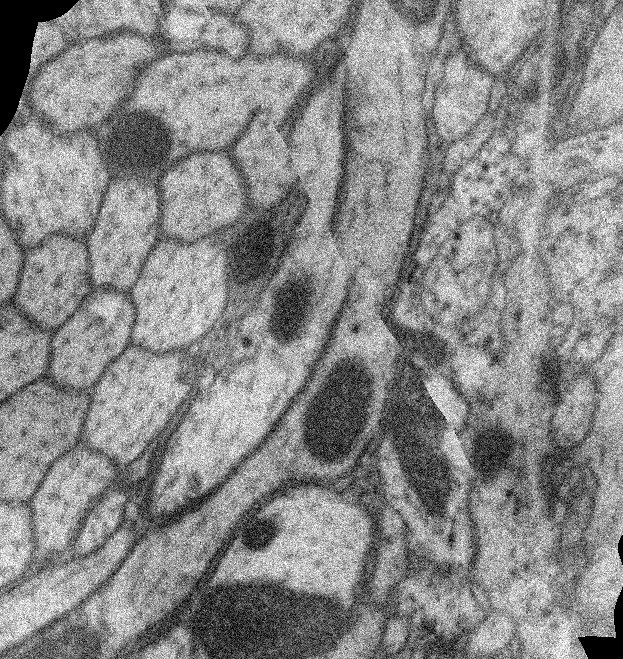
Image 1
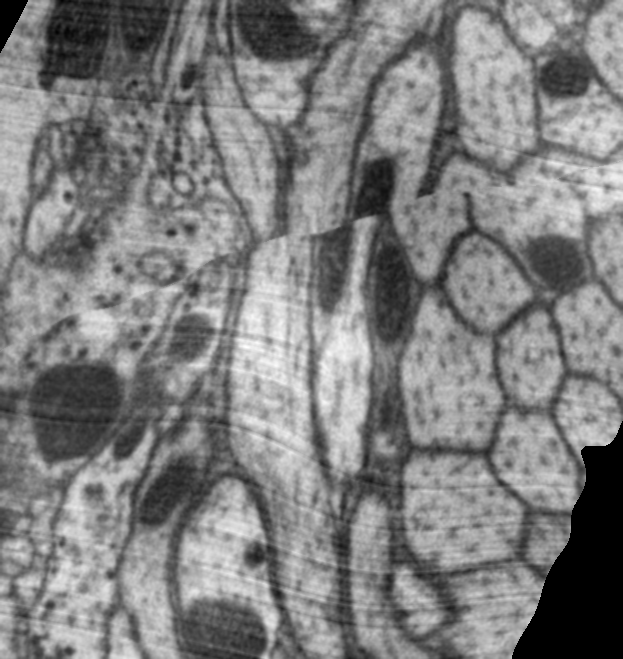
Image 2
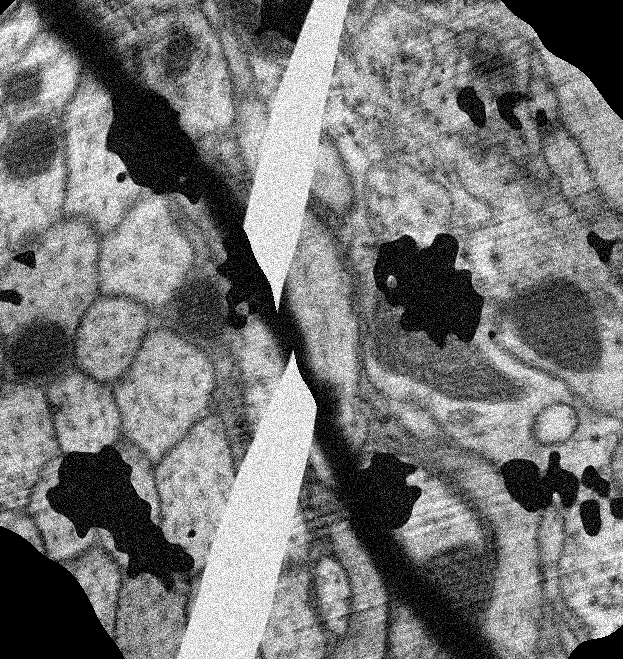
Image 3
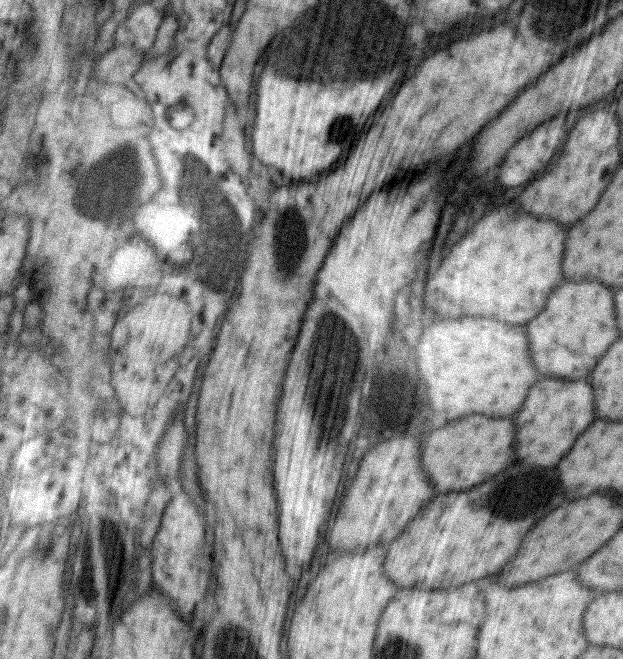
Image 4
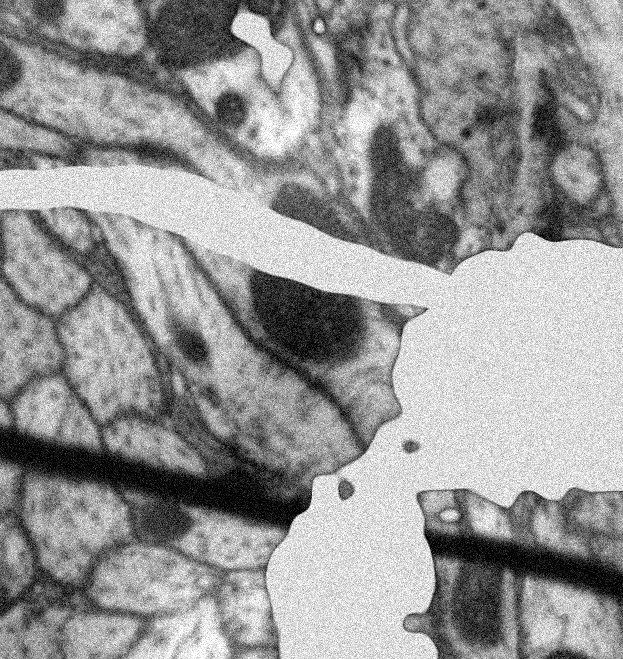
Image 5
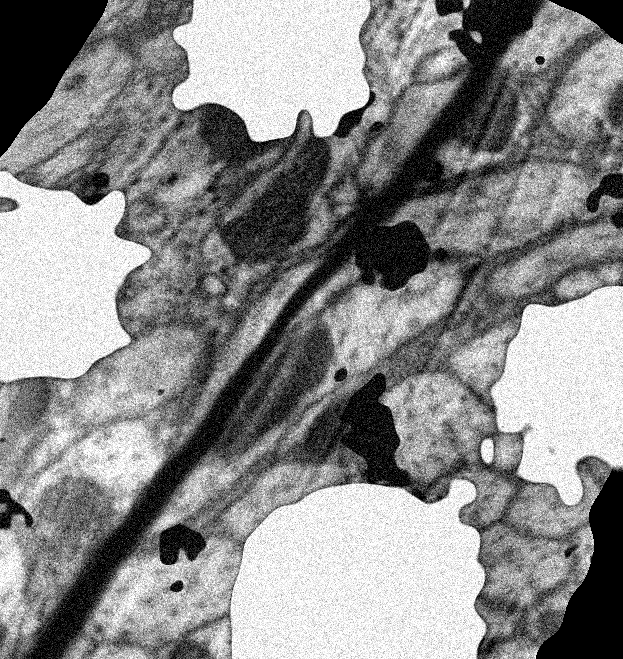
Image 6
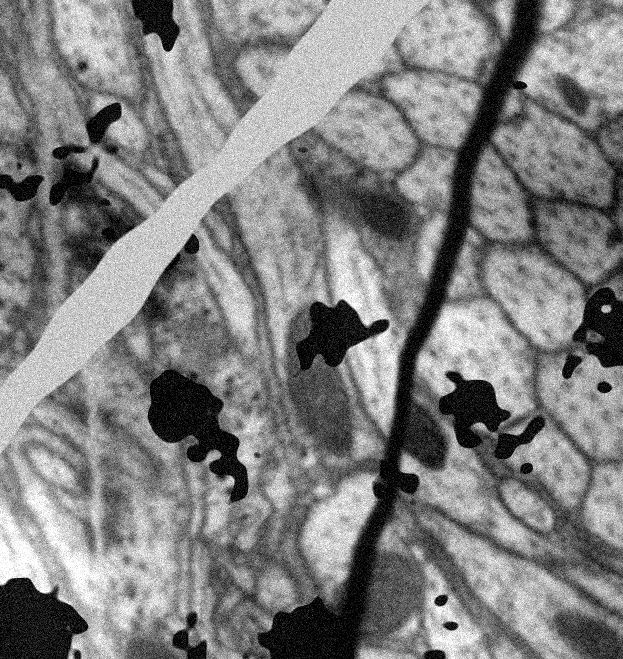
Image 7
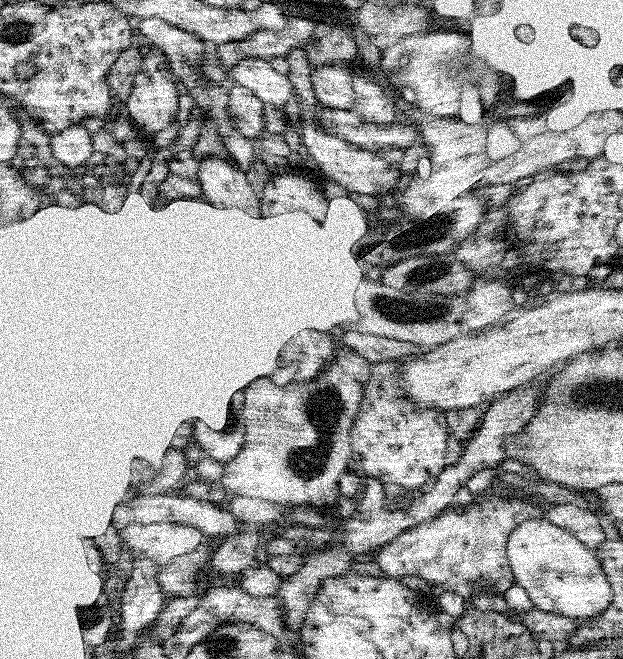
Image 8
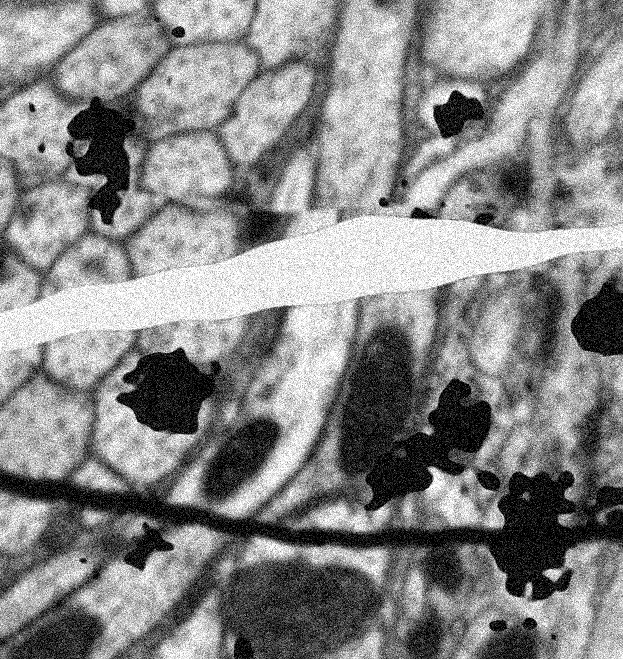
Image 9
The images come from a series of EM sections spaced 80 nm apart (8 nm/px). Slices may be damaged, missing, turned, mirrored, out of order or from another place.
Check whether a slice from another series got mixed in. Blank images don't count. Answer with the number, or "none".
8

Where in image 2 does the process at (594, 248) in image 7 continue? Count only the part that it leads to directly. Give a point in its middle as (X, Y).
(589, 414)

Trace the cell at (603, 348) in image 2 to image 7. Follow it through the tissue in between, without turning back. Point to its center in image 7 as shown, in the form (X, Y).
(554, 157)

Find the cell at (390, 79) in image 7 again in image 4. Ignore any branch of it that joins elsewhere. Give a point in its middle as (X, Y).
(456, 537)

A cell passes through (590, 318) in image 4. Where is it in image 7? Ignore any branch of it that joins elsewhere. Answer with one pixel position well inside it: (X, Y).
(548, 301)

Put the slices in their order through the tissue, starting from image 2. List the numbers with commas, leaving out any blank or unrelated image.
2, 6, 3, 4, 1, 5, 9, 7

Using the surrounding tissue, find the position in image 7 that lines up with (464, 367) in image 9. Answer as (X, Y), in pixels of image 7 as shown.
(239, 376)

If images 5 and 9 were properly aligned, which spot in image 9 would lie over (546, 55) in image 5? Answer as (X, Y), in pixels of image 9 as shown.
(585, 560)

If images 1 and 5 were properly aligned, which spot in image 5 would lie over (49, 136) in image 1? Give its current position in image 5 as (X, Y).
(77, 552)

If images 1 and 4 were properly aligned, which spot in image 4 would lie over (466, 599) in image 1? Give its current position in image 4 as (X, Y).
(151, 93)

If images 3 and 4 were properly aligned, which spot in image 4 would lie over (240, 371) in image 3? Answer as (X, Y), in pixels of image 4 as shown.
(398, 313)

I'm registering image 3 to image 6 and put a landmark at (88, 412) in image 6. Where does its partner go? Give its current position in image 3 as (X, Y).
(247, 83)

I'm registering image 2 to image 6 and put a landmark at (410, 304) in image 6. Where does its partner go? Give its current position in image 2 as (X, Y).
(346, 440)

